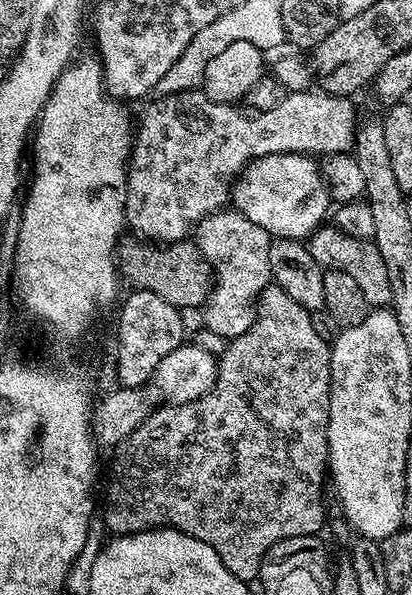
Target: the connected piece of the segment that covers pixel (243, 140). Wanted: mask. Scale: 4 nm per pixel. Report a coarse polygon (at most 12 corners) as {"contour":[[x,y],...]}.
{"contour":[[293,91],[252,113],[152,98],[125,223],[178,243],[270,155],[342,155],[352,100]]}

